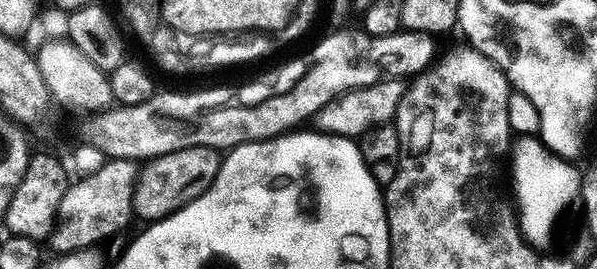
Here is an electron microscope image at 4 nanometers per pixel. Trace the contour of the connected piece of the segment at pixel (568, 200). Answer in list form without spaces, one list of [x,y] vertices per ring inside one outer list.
[[[519,136],[514,139],[513,142],[513,155],[511,161],[513,160],[513,170],[515,172],[515,194],[513,190],[513,198],[514,201],[517,203],[517,214],[519,219],[519,229],[523,231],[523,237],[527,239],[528,242],[531,243],[532,246],[536,248],[543,248],[547,241],[551,238],[551,233],[555,230],[555,221],[559,218],[559,213],[562,212],[566,206],[571,206],[580,201],[581,198],[581,174],[578,174],[577,171],[574,170],[574,165],[571,165],[568,161],[560,158],[559,155],[554,154],[552,150],[548,150],[546,146],[543,145],[542,141],[538,137],[535,136]]]

